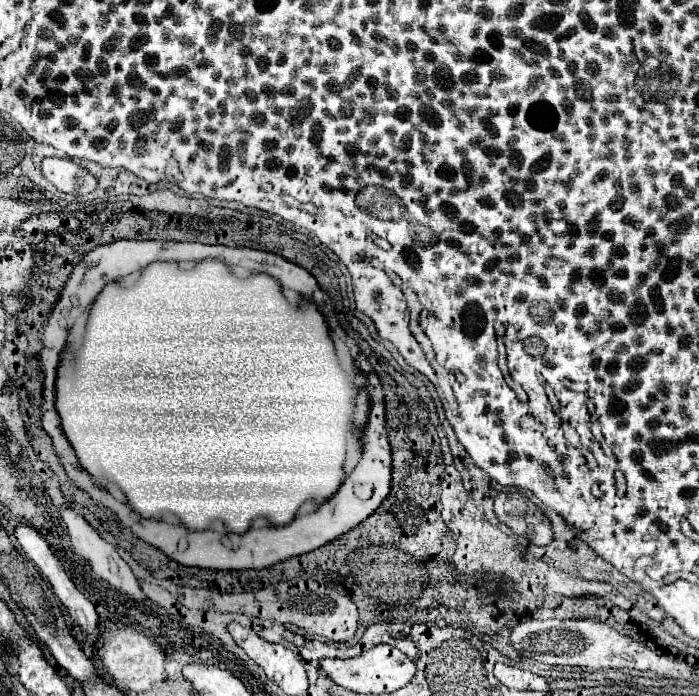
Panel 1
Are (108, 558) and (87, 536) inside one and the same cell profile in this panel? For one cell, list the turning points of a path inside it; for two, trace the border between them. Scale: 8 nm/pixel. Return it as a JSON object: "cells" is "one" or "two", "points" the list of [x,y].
{"cells":"one","points":[[98,547]]}

